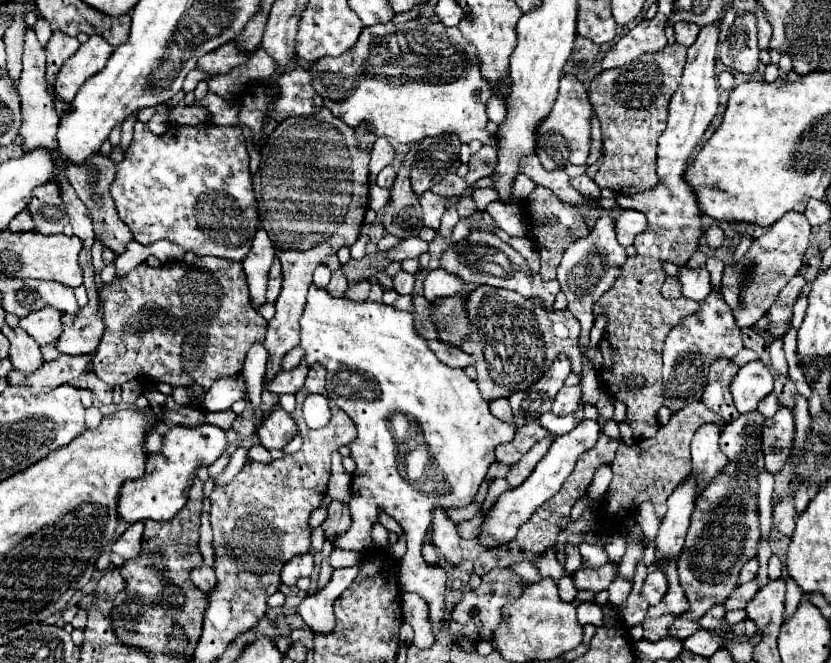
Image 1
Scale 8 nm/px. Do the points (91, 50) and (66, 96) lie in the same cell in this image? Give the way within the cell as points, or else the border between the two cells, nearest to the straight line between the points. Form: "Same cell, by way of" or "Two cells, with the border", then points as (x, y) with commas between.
Same cell, by way of (79, 73)

